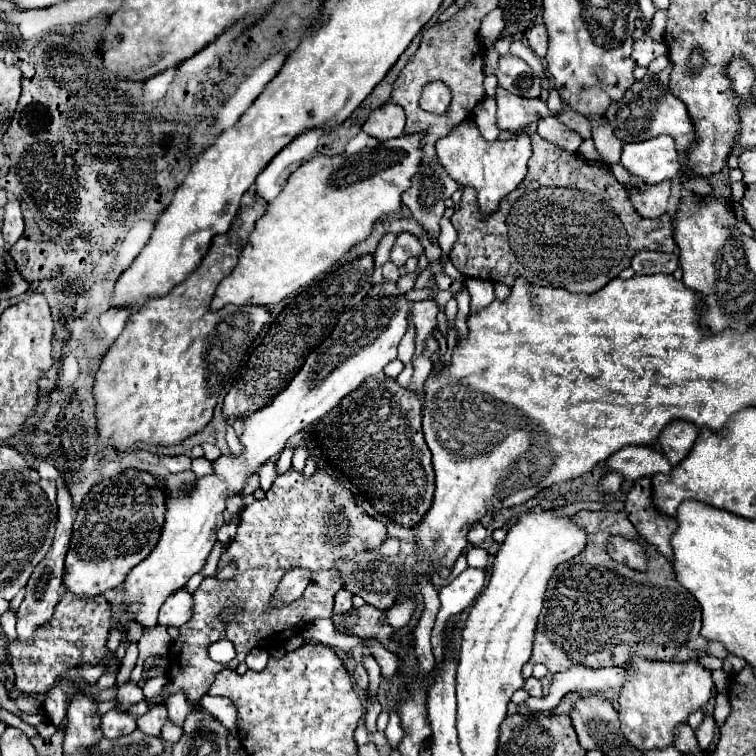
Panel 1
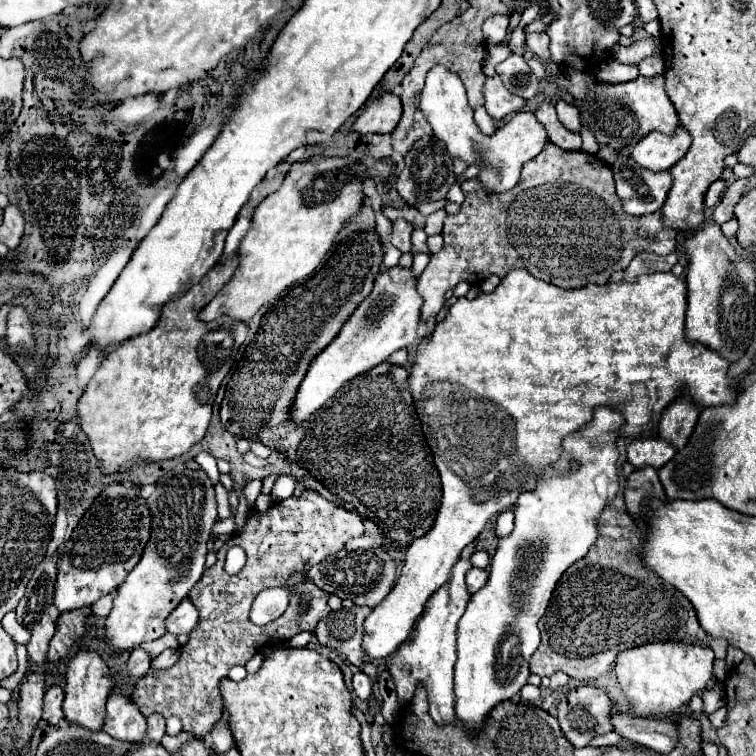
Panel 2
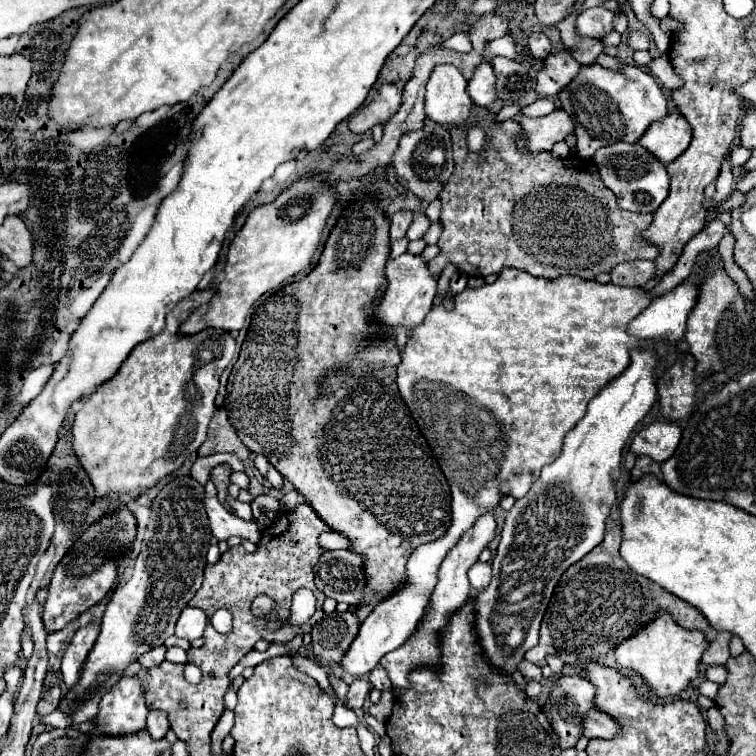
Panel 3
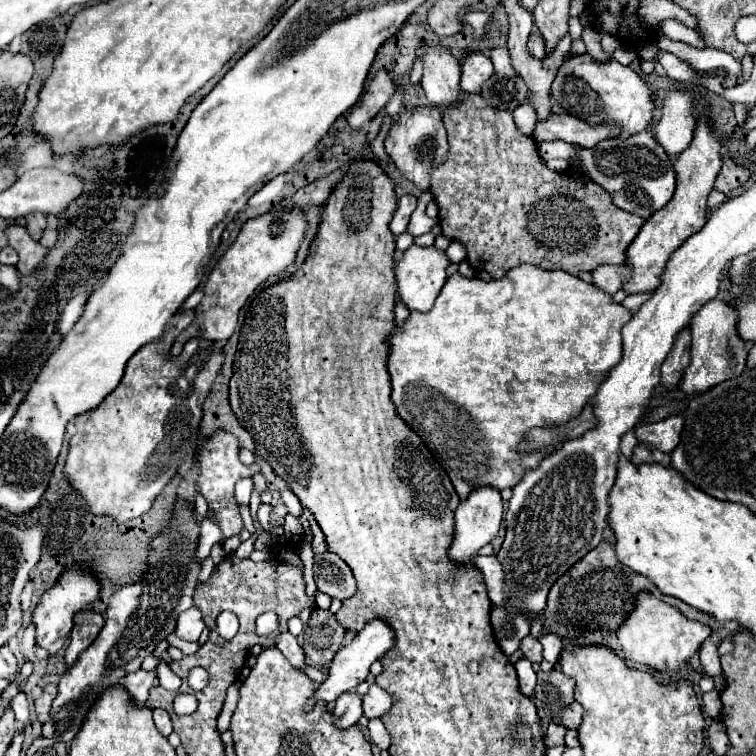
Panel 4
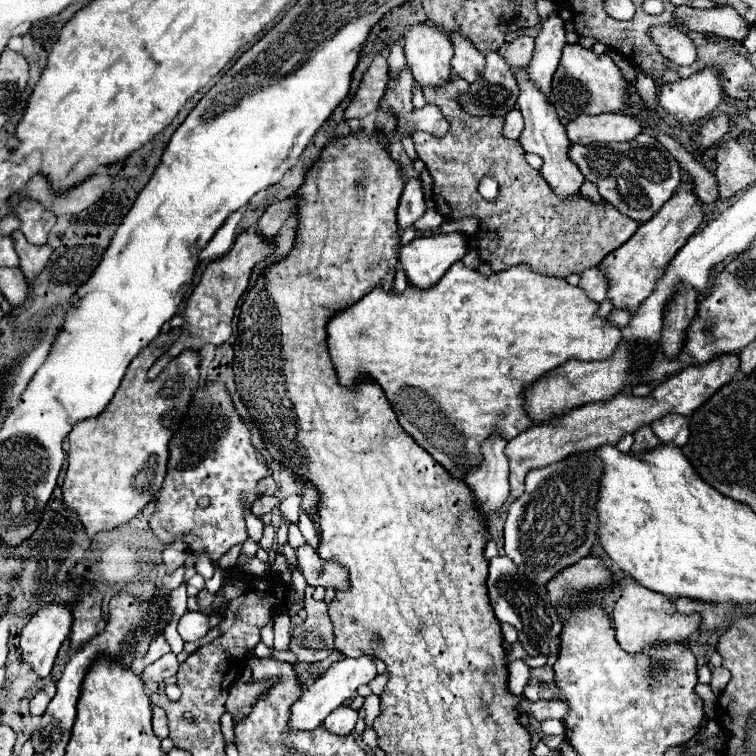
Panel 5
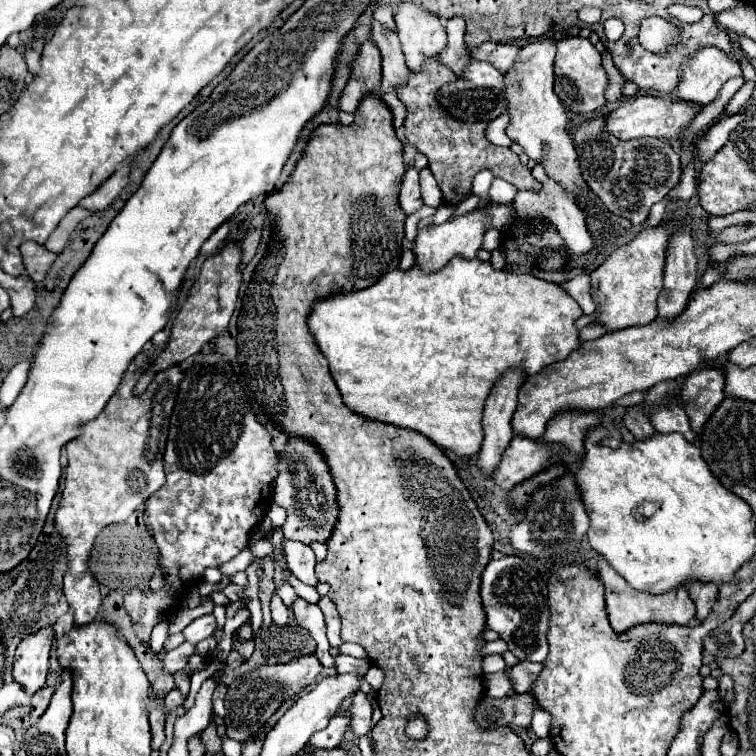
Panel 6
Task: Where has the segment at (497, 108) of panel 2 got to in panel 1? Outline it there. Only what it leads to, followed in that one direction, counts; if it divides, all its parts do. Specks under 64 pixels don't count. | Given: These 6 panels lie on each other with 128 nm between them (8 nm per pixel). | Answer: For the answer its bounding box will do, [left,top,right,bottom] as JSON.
[496,88,552,134]

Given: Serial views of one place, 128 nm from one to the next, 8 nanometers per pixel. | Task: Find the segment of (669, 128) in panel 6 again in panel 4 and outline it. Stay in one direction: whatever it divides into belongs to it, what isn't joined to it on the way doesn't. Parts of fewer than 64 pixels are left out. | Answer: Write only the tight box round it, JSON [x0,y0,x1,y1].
[534,114,618,148]

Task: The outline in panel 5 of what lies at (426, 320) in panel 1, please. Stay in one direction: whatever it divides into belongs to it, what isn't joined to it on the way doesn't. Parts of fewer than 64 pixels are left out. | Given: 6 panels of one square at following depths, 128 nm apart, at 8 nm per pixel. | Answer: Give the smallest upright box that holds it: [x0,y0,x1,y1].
[412,76,640,278]

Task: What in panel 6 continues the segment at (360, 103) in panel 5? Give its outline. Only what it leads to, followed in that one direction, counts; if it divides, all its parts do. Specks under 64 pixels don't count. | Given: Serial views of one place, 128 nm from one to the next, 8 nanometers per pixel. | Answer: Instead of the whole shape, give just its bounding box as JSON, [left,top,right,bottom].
[340,42,382,114]

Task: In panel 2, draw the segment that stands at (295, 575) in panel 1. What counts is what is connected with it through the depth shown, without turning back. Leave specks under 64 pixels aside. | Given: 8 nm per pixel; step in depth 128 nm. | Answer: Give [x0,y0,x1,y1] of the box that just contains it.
[250,546,396,624]

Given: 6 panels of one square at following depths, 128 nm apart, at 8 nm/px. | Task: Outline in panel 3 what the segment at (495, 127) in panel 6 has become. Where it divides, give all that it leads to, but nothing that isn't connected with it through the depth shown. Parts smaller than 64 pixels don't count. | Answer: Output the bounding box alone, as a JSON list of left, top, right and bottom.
[522,98,556,116]

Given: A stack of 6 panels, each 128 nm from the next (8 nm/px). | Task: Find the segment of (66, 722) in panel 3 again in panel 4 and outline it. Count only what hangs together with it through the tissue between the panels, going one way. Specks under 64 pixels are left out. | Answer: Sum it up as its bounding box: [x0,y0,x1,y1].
[9,692,30,724]

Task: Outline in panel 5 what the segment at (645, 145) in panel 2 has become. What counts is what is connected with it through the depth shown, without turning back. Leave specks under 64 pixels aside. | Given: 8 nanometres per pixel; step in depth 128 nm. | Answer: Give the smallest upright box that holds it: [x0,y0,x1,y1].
[660,68,722,124]

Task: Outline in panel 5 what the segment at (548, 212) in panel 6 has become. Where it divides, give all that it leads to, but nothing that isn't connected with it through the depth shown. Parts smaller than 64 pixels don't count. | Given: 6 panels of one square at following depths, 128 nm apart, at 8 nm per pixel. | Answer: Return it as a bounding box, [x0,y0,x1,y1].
[516,68,584,196]

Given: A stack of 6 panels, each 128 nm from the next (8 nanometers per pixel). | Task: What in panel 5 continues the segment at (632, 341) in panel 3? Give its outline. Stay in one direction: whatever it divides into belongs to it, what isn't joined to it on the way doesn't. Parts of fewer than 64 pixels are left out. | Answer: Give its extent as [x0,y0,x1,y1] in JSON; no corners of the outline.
[290,262,622,730]

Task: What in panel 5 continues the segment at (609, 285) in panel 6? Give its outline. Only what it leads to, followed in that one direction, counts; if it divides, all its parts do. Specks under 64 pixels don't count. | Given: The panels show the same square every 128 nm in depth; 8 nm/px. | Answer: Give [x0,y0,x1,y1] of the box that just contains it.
[600,180,704,312]

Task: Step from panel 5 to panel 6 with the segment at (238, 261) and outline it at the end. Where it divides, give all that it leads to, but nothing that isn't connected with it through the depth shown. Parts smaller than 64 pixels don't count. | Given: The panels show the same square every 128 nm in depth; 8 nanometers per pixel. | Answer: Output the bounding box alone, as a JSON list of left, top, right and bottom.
[134,242,242,394]

